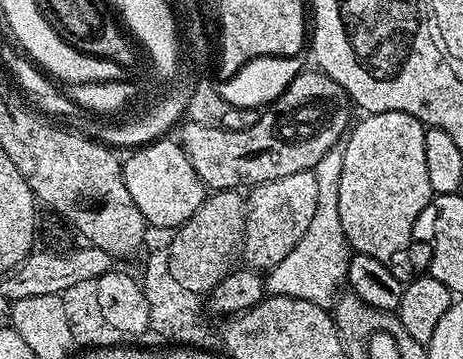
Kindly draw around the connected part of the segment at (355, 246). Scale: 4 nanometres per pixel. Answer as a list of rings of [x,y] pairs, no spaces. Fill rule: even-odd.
[[[374,112],[361,119],[365,120],[352,125],[343,144],[339,218],[350,249],[389,262],[408,246],[421,211],[430,207],[435,195],[427,178],[426,127],[402,112]]]

